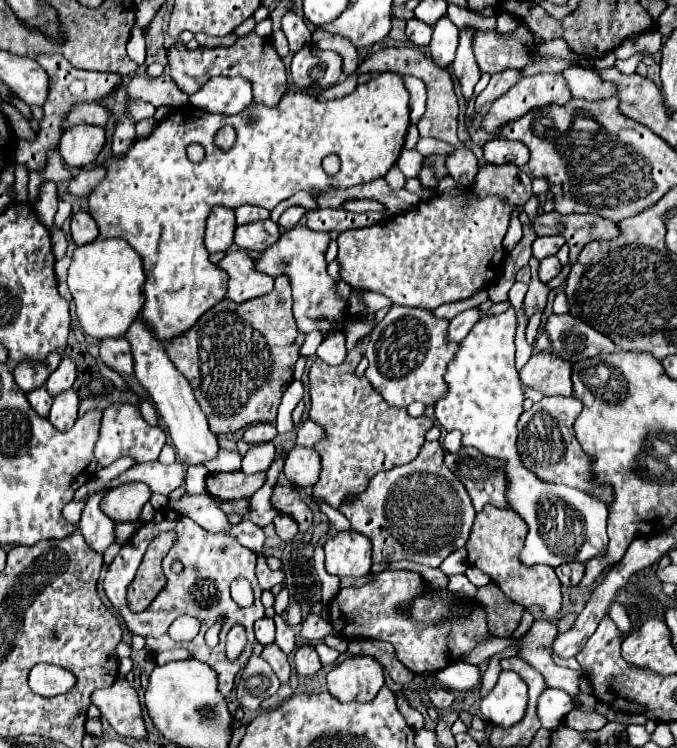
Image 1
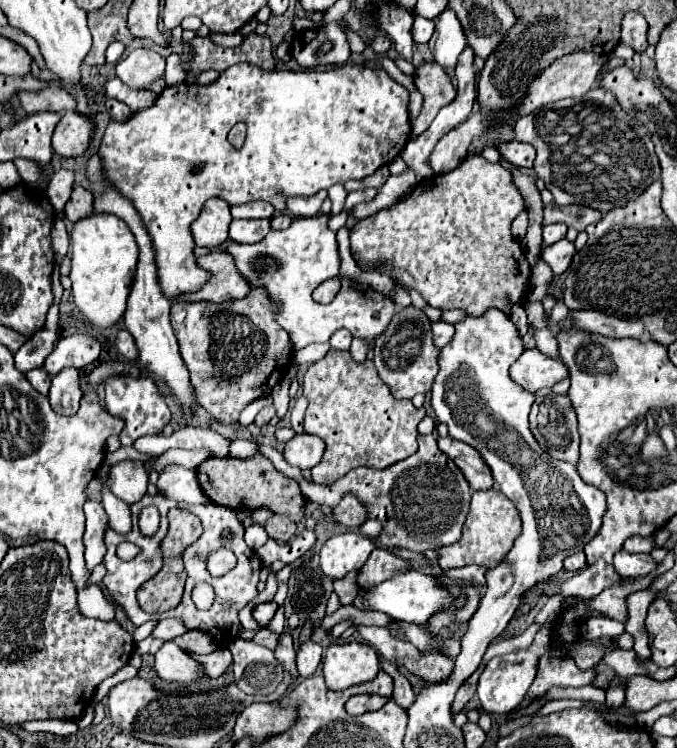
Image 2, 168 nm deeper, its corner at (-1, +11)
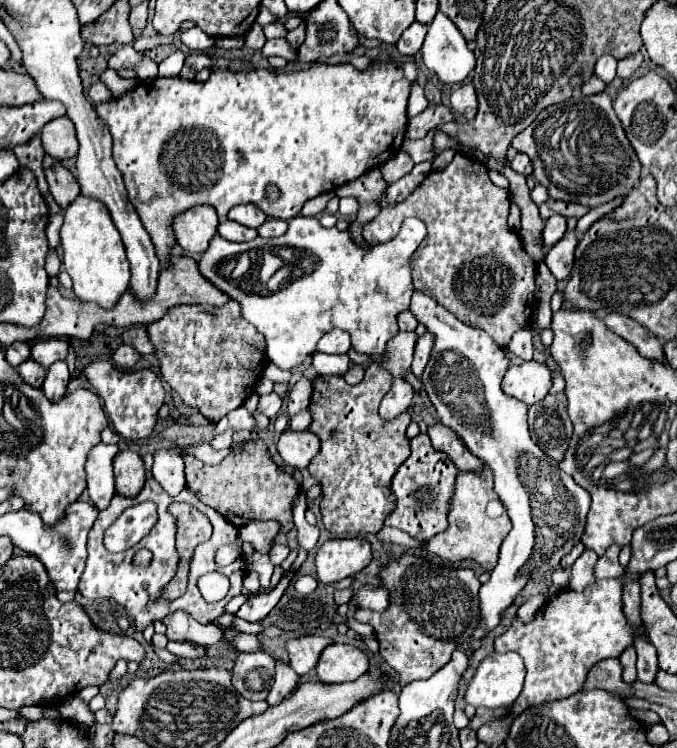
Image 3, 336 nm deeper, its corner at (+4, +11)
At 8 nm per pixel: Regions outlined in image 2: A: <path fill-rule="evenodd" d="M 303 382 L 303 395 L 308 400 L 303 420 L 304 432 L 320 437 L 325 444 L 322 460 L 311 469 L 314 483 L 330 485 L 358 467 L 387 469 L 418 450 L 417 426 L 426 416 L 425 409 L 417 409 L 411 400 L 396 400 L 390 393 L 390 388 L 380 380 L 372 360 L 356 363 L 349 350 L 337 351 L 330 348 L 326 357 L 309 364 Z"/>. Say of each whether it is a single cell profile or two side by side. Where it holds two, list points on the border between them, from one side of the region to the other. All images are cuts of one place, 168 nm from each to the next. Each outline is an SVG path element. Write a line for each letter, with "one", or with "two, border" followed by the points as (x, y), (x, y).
A: one

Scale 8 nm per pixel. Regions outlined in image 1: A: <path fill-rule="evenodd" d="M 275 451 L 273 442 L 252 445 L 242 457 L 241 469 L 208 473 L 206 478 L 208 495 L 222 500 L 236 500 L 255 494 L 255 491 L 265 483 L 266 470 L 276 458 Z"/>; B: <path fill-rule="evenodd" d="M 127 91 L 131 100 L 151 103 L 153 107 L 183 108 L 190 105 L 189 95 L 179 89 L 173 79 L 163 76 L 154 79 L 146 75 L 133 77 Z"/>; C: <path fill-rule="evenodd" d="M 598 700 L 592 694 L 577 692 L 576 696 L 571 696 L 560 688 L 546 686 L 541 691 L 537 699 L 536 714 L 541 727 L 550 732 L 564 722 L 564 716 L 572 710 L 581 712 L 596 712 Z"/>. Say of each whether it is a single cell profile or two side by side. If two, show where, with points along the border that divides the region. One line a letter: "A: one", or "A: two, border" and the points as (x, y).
A: two, border (240, 471), (247, 475), (256, 471), (265, 472)
B: one
C: one

